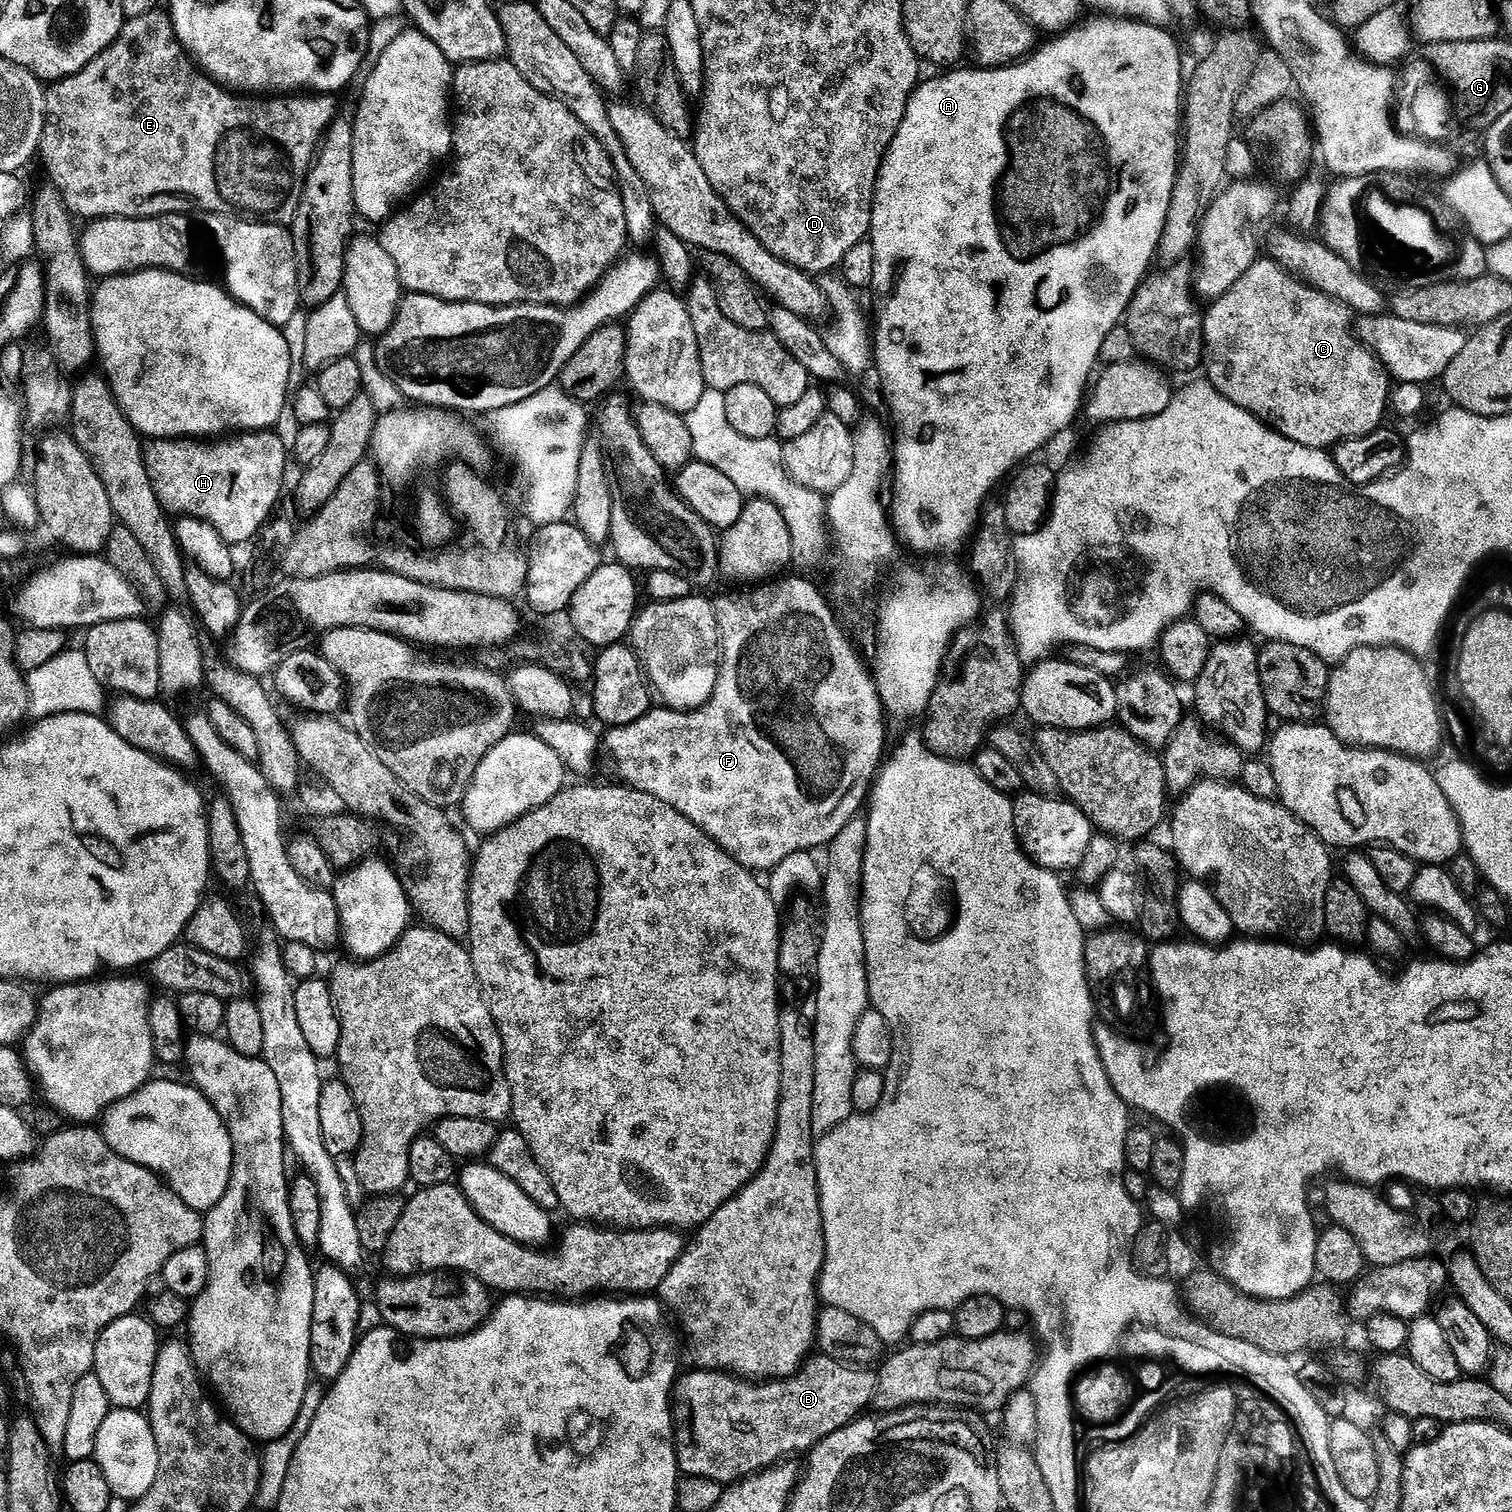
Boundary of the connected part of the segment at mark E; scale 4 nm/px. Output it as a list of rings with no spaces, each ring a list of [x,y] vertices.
[[[157,10],[150,14],[142,14],[142,18],[134,18],[128,20],[125,23],[125,28],[119,29],[115,42],[108,47],[102,54],[98,54],[98,58],[94,58],[88,63],[84,69],[78,74],[68,76],[64,80],[57,80],[47,89],[48,93],[48,119],[44,121],[44,133],[40,139],[40,151],[39,155],[44,156],[44,164],[48,167],[51,183],[55,184],[60,192],[64,196],[64,201],[68,203],[68,209],[72,211],[73,217],[81,218],[85,216],[85,221],[91,222],[101,218],[111,218],[113,216],[125,216],[128,220],[139,220],[141,218],[151,218],[154,216],[174,216],[177,214],[191,213],[191,208],[197,208],[200,214],[219,214],[225,218],[231,217],[233,214],[243,214],[248,218],[268,218],[271,212],[279,210],[283,204],[288,204],[291,200],[298,200],[298,202],[304,200],[304,185],[308,183],[308,169],[311,168],[313,159],[322,143],[322,137],[325,132],[328,131],[333,120],[338,115],[338,109],[336,109],[337,97],[332,94],[288,94],[283,98],[249,98],[244,94],[237,94],[235,91],[229,90],[216,83],[211,76],[205,74],[194,63],[191,56],[184,51],[184,47],[178,42],[176,37],[176,31],[172,25],[172,17],[167,11]]]

